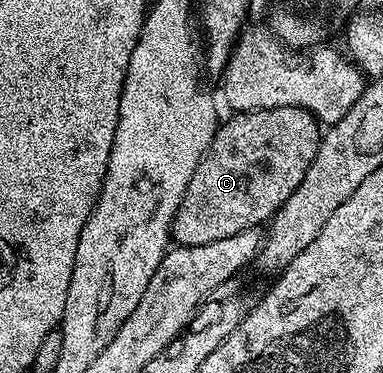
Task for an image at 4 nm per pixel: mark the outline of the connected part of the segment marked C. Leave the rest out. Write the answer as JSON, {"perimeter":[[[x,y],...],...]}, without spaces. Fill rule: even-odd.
{"perimeter":[[[287,104],[277,108],[259,108],[229,117],[225,124],[223,121],[217,127],[172,220],[170,234],[173,241],[181,247],[218,242],[219,239],[230,238],[242,230],[265,225],[304,181],[306,170],[310,170],[322,143],[322,128],[316,117],[298,106]]]}

